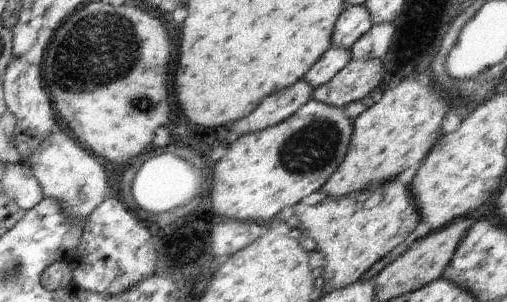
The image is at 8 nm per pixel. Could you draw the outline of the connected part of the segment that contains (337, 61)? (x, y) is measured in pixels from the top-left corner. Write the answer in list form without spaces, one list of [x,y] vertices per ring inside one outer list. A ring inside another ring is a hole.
[[[330,47],[302,79],[314,89],[330,82],[352,60],[351,54],[349,49]]]

